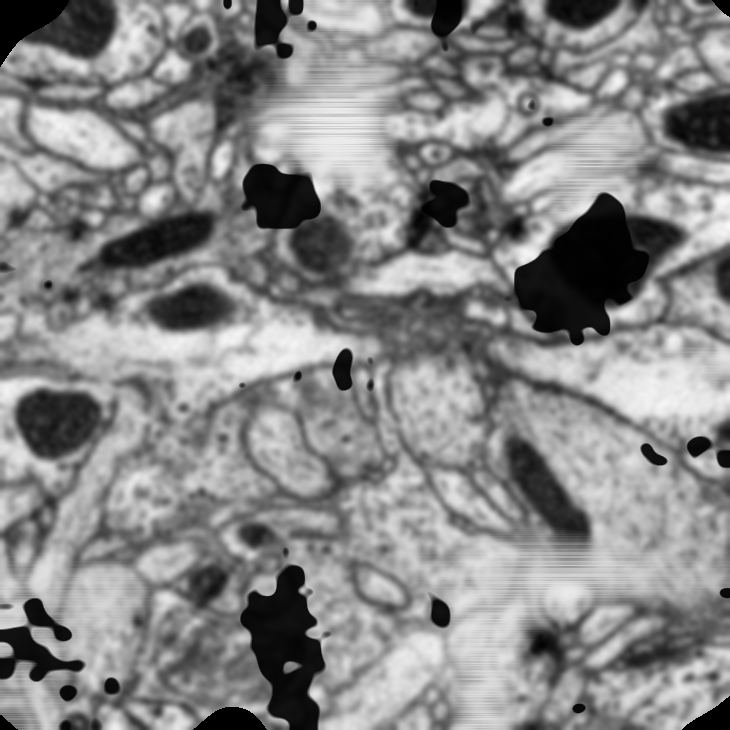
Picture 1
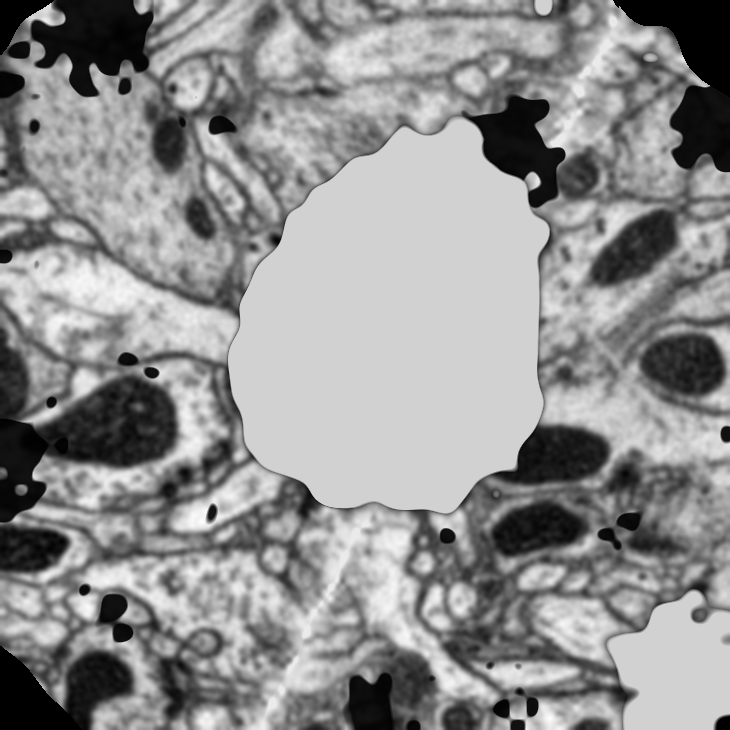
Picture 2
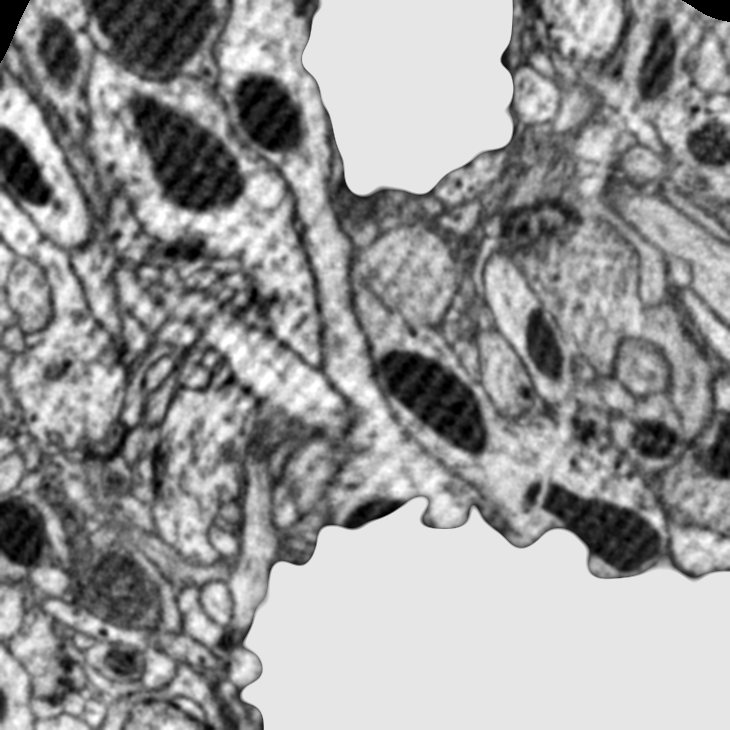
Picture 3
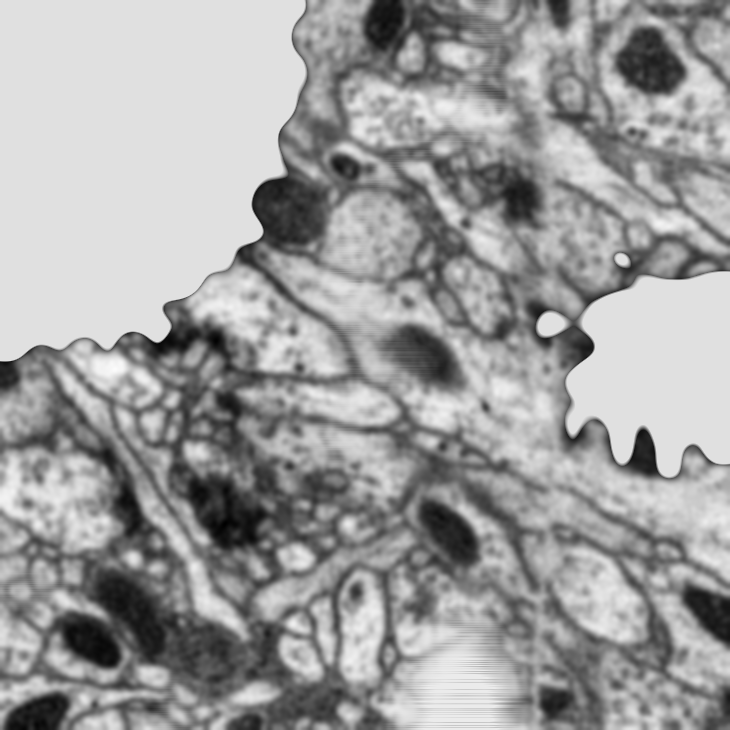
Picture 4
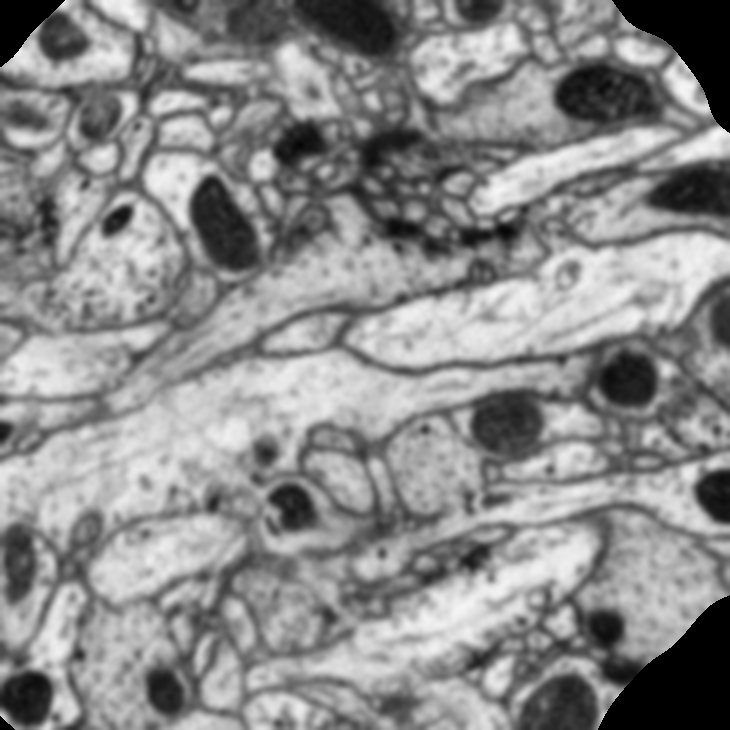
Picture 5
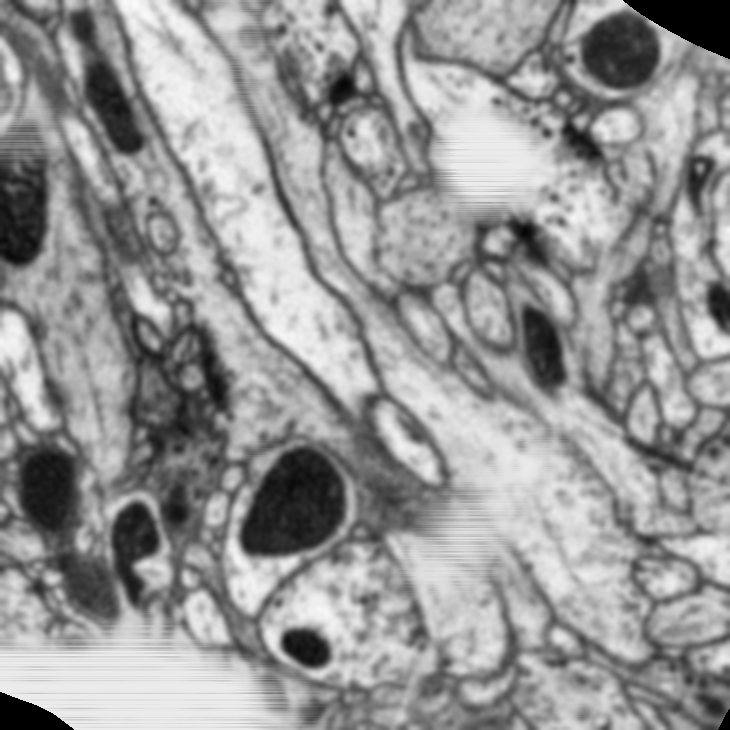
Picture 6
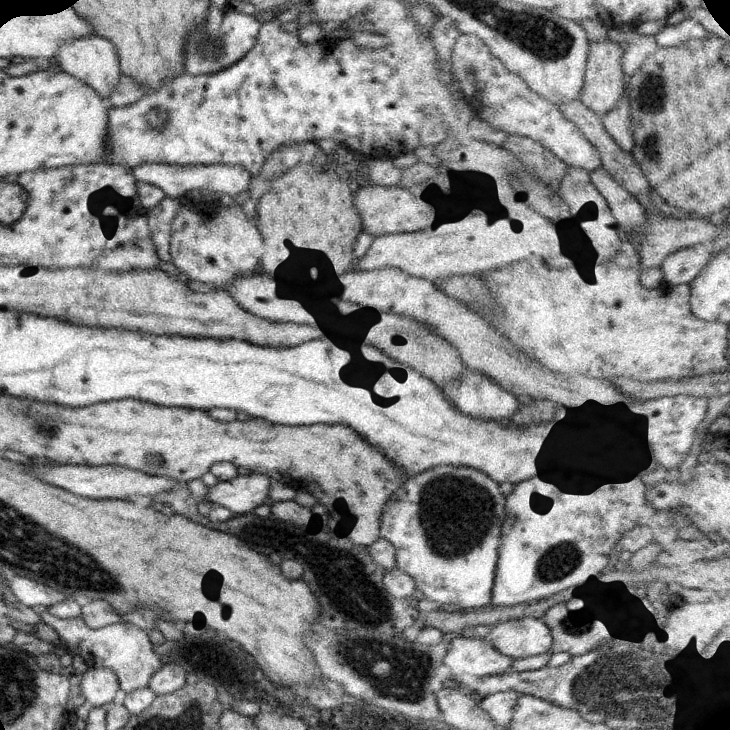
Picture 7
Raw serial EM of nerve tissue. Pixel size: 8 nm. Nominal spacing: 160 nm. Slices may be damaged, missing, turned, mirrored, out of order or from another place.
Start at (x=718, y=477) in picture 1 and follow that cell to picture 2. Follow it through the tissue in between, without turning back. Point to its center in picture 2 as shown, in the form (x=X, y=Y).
(x=69, y=230)

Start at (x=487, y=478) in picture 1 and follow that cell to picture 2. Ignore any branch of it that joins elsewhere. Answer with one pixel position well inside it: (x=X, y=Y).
(x=232, y=203)

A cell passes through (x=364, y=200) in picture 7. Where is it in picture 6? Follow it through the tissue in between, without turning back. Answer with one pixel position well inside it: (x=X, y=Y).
(x=489, y=318)

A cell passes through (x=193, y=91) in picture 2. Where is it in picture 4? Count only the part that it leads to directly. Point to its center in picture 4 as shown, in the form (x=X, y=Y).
(x=453, y=54)

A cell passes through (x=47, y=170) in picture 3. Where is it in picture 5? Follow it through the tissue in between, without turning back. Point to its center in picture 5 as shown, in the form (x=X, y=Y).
(x=535, y=175)

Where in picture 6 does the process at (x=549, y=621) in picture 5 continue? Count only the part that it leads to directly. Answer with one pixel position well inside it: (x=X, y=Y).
(x=535, y=79)

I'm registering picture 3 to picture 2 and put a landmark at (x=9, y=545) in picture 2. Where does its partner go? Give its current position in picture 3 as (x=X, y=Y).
(x=17, y=146)

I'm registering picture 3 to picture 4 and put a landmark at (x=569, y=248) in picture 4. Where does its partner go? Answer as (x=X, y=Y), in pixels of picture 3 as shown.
(x=585, y=318)

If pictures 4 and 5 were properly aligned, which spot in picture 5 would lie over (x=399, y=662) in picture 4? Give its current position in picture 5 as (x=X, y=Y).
(x=117, y=188)

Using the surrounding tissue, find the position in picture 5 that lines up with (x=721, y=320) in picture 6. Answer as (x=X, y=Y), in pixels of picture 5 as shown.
(x=274, y=723)

